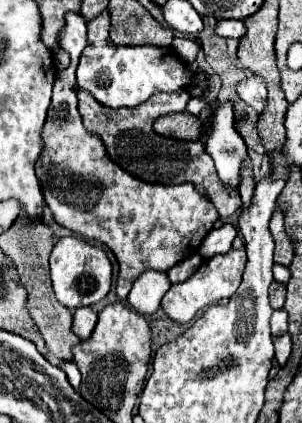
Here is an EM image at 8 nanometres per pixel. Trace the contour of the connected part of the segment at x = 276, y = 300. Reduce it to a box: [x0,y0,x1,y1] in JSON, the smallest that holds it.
[270,281,286,309]

